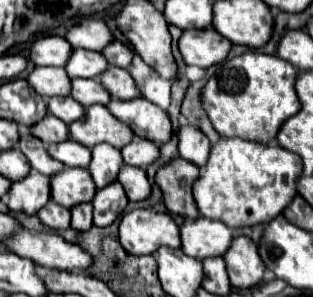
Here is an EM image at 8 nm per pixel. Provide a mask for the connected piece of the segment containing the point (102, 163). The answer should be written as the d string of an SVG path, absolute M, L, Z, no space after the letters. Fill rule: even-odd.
M97 144L91 152L93 152L93 160L89 164L89 172L97 188L105 188L107 184L113 184L123 166L121 150L109 144Z

